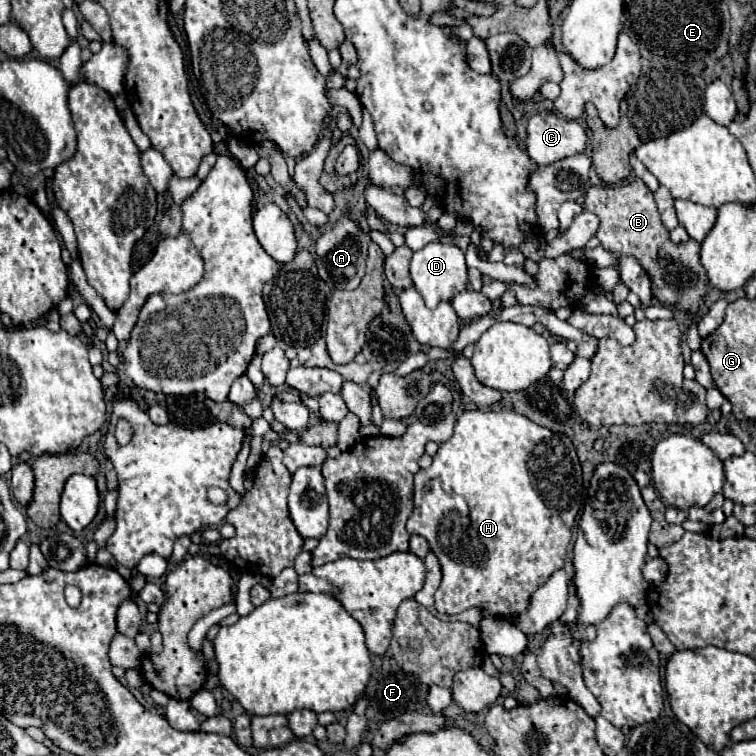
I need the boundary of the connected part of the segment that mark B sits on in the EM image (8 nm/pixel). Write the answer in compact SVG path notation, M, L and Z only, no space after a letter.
M635 178L625 186L591 186L585 194L583 208L599 218L599 240L601 246L619 254L635 256L651 278L651 288L655 288L655 298L677 310L695 312L703 308L707 274L699 262L699 242L687 240L685 244L673 244L667 228L663 228L653 192Z

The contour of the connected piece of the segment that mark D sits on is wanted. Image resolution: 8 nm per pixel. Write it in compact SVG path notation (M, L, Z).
M431 242L425 248L417 250L411 258L411 278L413 286L421 292L427 308L435 308L443 300L451 300L455 294L465 290L467 284L467 266L465 266L465 254L455 244L441 244Z

